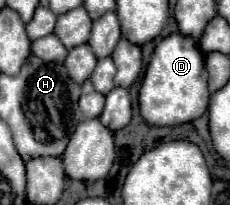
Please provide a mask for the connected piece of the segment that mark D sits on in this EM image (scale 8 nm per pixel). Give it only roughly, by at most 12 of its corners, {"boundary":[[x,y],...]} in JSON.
{"boundary":[[192,37],[158,43],[140,87],[150,125],[208,109],[204,55]]}

